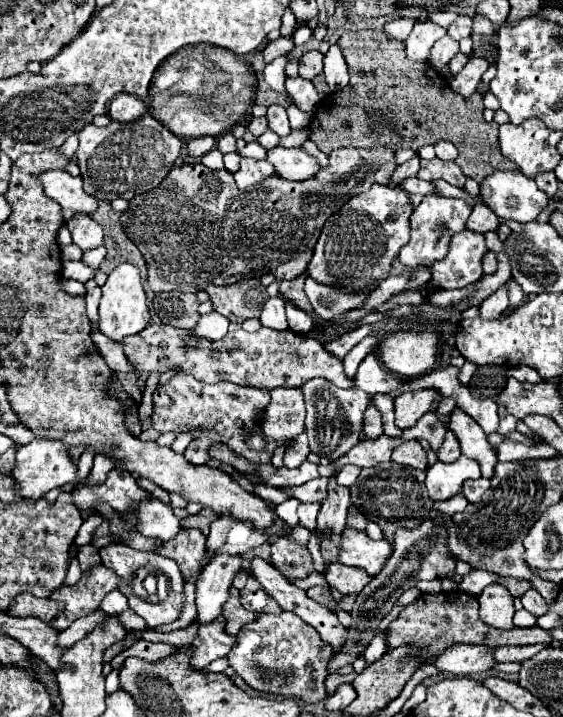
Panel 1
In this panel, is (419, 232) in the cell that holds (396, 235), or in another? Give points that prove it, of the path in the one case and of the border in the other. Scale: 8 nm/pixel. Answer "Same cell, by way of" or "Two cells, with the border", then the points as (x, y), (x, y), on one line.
Two cells, with the border (389, 274), (394, 258), (410, 241), (409, 221), (410, 216), (414, 213), (414, 207)

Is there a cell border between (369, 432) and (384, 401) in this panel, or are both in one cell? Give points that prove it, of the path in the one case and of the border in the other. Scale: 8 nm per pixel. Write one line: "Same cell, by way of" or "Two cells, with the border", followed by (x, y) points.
Two cells, with the border (371, 403), (374, 403), (374, 406), (378, 408), (379, 413), (382, 415), (383, 435)

